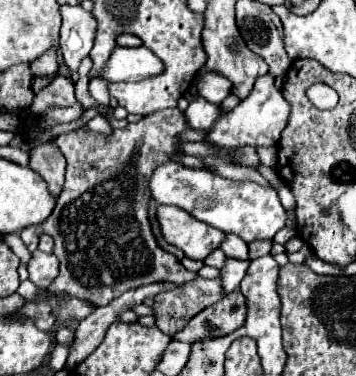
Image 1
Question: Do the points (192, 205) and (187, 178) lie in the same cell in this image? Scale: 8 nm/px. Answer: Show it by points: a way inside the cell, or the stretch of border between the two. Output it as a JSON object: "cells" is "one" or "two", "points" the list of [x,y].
{"cells":"one","points":[[200,189]]}

